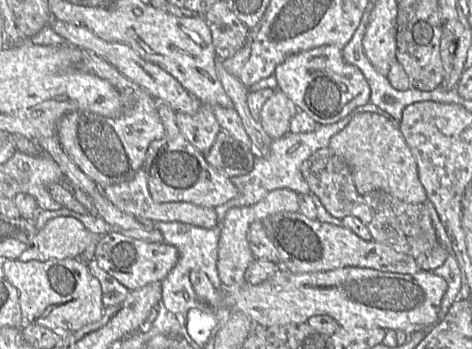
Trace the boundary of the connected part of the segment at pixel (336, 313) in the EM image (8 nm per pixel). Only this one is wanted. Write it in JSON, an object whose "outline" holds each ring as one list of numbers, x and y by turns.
{"outline":[[281,267,264,282,216,289,201,270,190,272,197,297,212,307,228,307,246,314,263,326,304,323,314,315,329,315,341,328,383,328,410,333,430,329,438,322,442,298,447,290,444,278,431,271,415,274,384,272,372,268,344,267,330,271,292,273]]}

